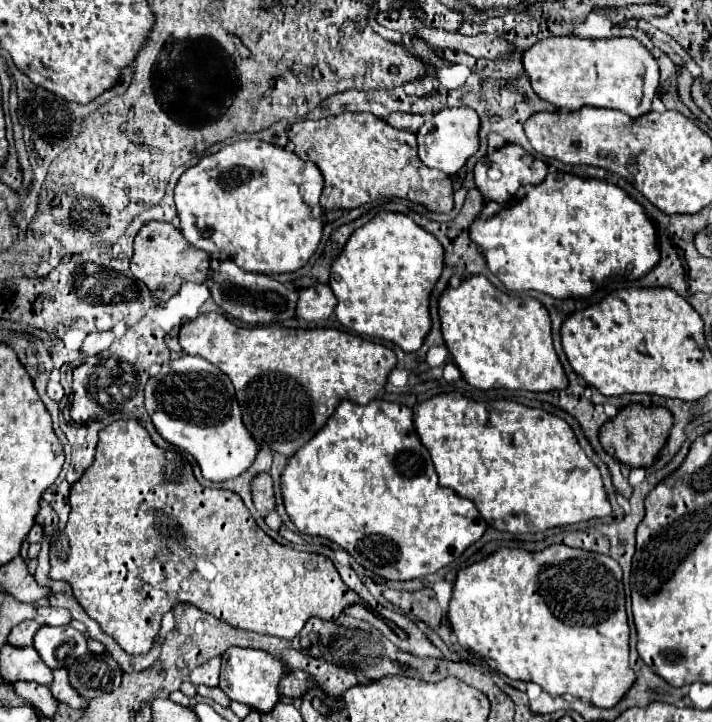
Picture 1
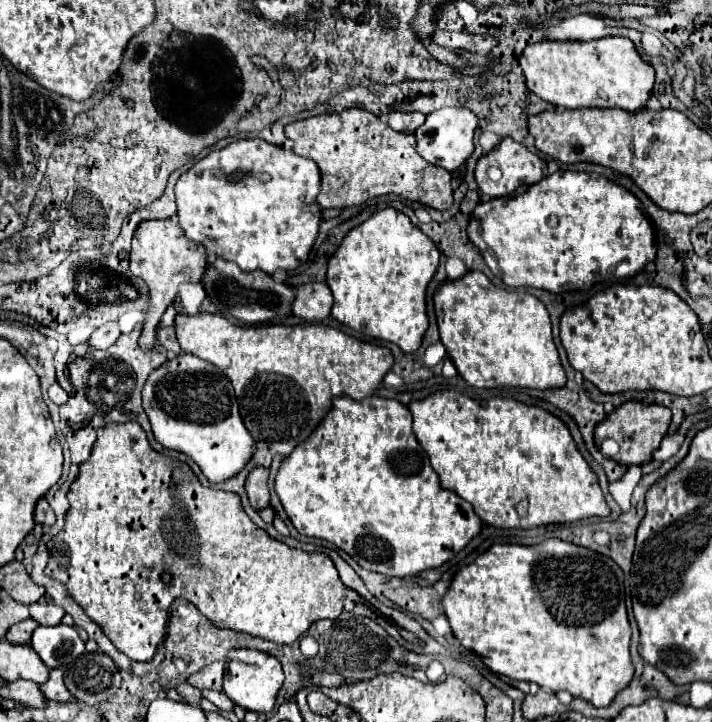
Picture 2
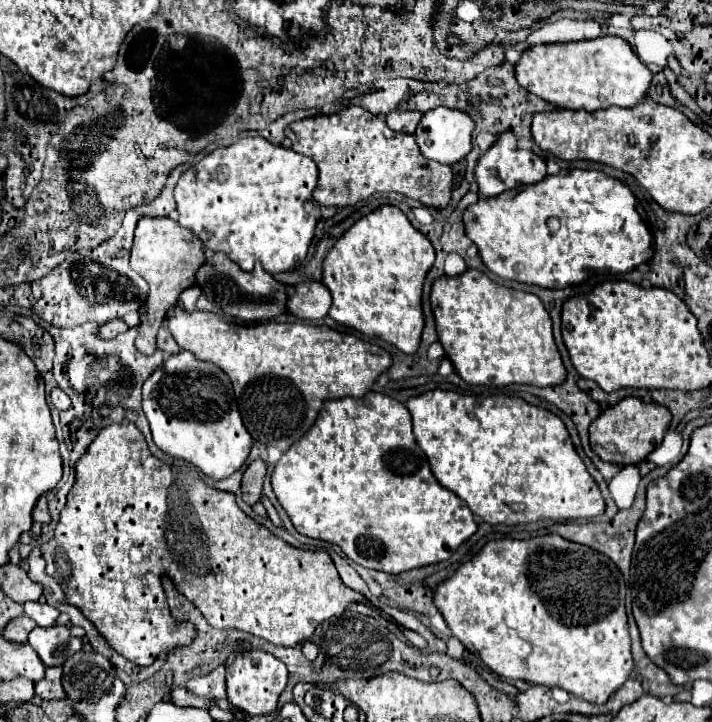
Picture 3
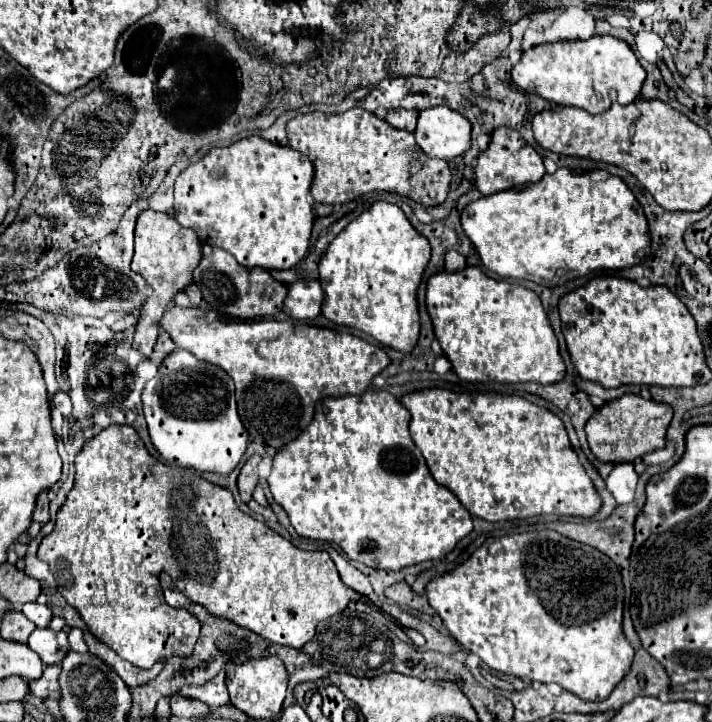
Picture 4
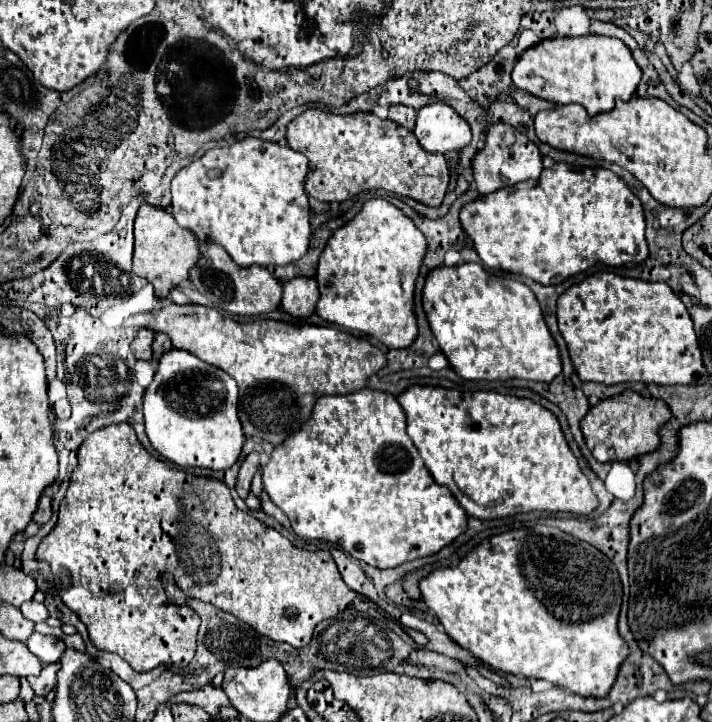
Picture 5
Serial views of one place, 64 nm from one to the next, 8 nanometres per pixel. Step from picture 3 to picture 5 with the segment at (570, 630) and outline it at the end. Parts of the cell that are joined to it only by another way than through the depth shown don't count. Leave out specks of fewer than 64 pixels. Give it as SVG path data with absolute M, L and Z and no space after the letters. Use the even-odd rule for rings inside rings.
M550 526L522 528L522 530L512 530L512 532L504 532L504 534L498 534L498 536L490 536L480 546L476 546L458 566L434 570L428 578L424 578L420 582L420 590L422 590L426 606L438 616L440 624L450 634L450 638L454 642L458 642L460 646L464 646L466 650L470 650L478 660L482 660L484 664L488 664L496 672L524 676L524 678L542 678L542 680L548 680L548 682L552 682L560 688L566 688L566 690L570 690L578 696L604 698L610 692L612 684L616 682L616 676L618 676L622 662L630 654L628 644L618 634L618 614L620 614L620 606L622 606L622 586L620 586L616 566L610 562L608 556L600 554L600 550L596 550L588 542L580 542L580 540L568 536L568 534L562 534L562 530L556 530L556 528L550 528Z

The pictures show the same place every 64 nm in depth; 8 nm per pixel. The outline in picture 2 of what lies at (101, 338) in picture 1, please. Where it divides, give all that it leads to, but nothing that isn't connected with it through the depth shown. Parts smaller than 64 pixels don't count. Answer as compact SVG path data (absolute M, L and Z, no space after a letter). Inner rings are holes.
M110 322L110 324L94 330L94 334L90 336L88 344L92 346L92 350L106 350L106 348L110 348L116 342L118 336L120 336L118 324L116 322Z

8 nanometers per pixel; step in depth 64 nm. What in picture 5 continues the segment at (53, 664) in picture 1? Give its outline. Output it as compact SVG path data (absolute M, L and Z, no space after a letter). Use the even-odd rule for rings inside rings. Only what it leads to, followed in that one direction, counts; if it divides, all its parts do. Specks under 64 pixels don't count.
M34 632L30 638L28 638L28 648L34 656L40 658L40 662L44 664L52 664L52 662L58 662L60 656L64 654L66 646L62 642L62 638L56 638L56 636L48 636L48 634L38 634Z

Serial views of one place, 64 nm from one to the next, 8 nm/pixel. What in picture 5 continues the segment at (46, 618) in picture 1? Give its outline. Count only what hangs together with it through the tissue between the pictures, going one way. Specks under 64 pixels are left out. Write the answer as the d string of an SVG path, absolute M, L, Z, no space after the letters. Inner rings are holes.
M34 600L24 602L24 604L20 606L20 610L22 610L22 614L24 614L28 620L32 620L32 622L44 622L44 620L48 618L46 606L40 604L40 602L34 602Z

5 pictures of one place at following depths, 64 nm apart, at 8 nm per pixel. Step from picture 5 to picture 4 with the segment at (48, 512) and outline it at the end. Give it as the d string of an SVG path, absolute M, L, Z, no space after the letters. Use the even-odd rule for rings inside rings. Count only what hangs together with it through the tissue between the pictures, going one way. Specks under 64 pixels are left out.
M46 492L40 494L40 498L38 498L38 504L36 504L36 508L34 508L34 520L40 522L40 524L46 524L46 522L50 520L50 516L48 516L48 496L46 496Z

